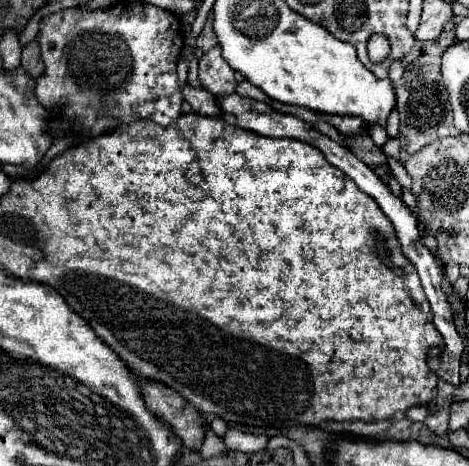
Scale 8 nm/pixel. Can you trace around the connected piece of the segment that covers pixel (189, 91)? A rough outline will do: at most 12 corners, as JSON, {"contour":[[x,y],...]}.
{"contour":[[188,62],[177,64],[178,84],[192,112],[220,118],[216,98],[186,84]]}

